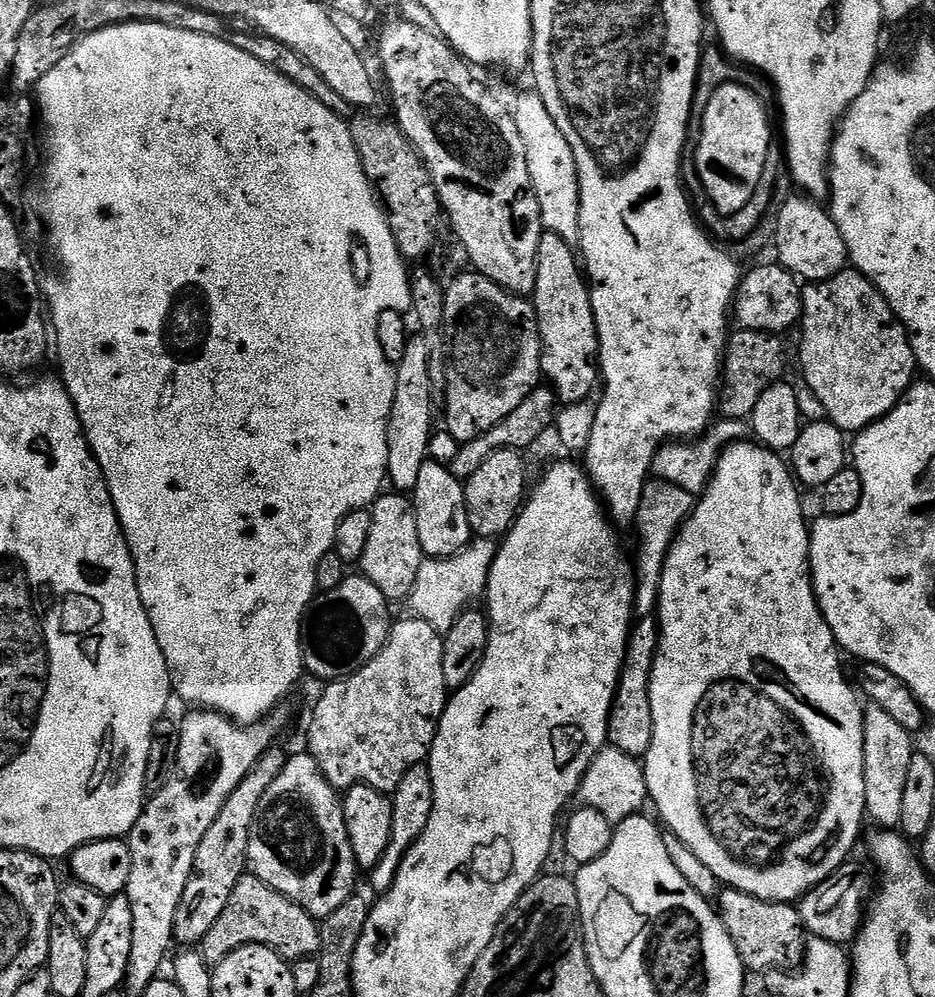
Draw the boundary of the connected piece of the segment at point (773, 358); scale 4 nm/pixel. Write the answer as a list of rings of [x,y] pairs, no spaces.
[[[736,330],[724,345],[722,387],[718,392],[718,412],[721,417],[747,421],[764,391],[785,379],[788,356],[779,335],[754,330]]]

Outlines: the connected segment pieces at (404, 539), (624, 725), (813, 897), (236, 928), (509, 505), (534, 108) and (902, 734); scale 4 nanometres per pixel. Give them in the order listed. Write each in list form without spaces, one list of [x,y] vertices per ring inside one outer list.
[[[381,494],[370,505],[370,538],[366,538],[366,550],[358,568],[390,602],[404,602],[414,590],[414,578],[418,578],[418,570],[426,557],[419,545],[417,519],[411,499],[404,494],[391,495]]]
[[[655,615],[639,617],[628,630],[628,649],[624,665],[620,668],[620,681],[614,694],[614,702],[608,719],[608,744],[642,758],[654,742],[654,710],[650,710],[650,678],[656,647],[660,641],[660,622]]]
[[[845,862],[830,878],[826,878],[818,887],[810,889],[805,896],[800,897],[800,923],[809,937],[826,938],[826,942],[841,946],[851,945],[855,941],[860,925],[864,923],[866,909],[873,899],[874,884],[872,888],[873,869],[867,863],[852,863]]]
[[[251,874],[243,876],[238,886],[234,886],[220,928],[222,932],[232,932],[236,936],[244,933],[244,937],[237,939],[237,947],[249,943],[265,944],[289,962],[307,956],[315,957],[320,950],[320,924],[317,917],[311,916],[306,910],[302,910],[302,906],[278,894],[278,890],[266,886],[266,882]]]
[[[514,448],[498,450],[470,474],[470,478],[463,481],[466,504],[466,517],[469,519],[471,535],[476,538],[500,538],[503,537],[512,528],[517,516],[520,515],[520,509],[526,499],[526,489],[529,487],[528,476],[524,473],[524,460],[519,451]]]
[[[529,90],[529,92],[522,93],[516,101],[511,101],[510,111],[518,126],[522,146],[526,146],[526,166],[530,174],[530,182],[534,186],[534,194],[538,198],[540,220],[544,223],[545,229],[558,234],[558,238],[562,238],[562,242],[566,242],[566,246],[570,246],[574,250],[579,249],[580,187],[578,186],[578,166],[574,162],[574,150],[570,146],[570,142],[566,142],[562,130],[558,130],[558,122],[554,122],[554,118],[550,118],[550,110],[546,110],[546,102],[542,102],[539,92]]]
[[[875,706],[864,708],[864,777],[866,778],[866,812],[876,823],[892,830],[902,818],[902,797],[906,791],[906,777],[910,771],[913,733],[902,730],[886,710]]]

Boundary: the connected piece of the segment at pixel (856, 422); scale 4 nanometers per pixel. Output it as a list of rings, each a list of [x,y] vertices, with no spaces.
[[[843,270],[838,275],[820,283],[805,283],[802,291],[804,314],[798,325],[798,333],[800,332],[800,368],[804,371],[804,380],[808,383],[809,390],[816,395],[817,402],[824,407],[823,415],[841,432],[851,434],[851,432],[860,432],[863,428],[871,429],[876,421],[883,418],[905,396],[917,379],[918,365],[914,358],[914,350],[908,341],[908,332],[896,319],[882,293],[865,276],[855,270]]]

